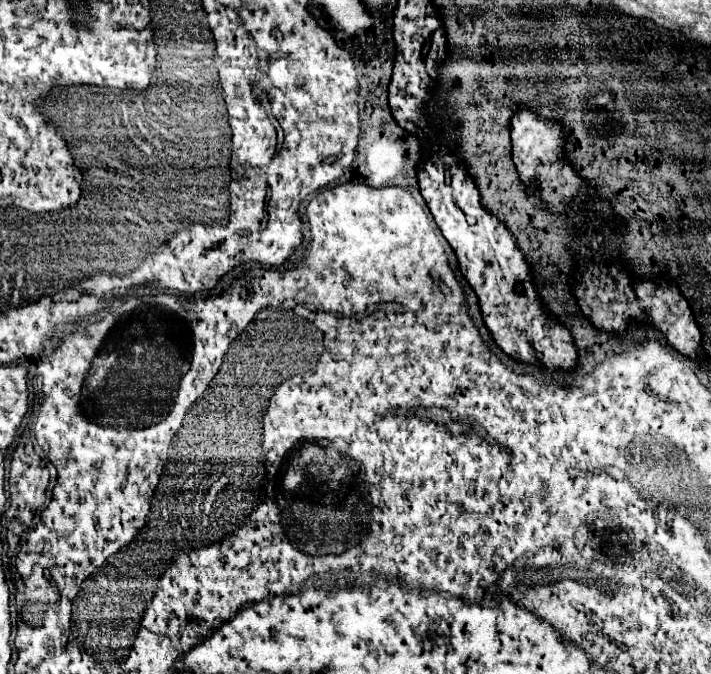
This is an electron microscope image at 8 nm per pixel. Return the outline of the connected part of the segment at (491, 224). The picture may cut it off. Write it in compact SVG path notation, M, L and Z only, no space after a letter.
M426 158L424 166L420 166L420 170L418 170L418 182L420 182L420 192L440 228L440 232L444 234L444 238L456 252L460 272L464 274L464 278L468 280L468 284L472 286L472 290L476 292L476 296L480 300L482 318L484 318L486 328L490 330L492 340L512 360L532 364L532 366L542 366L542 368L548 368L548 370L560 372L560 374L572 372L578 366L578 348L574 346L574 338L570 336L568 328L564 328L556 320L548 318L548 314L544 314L544 310L540 310L540 302L536 302L536 288L532 286L532 274L530 274L530 266L528 266L526 258L518 250L518 246L512 238L512 232L504 224L500 224L498 218L492 218L492 214L488 214L482 208L480 194L476 190L474 182L464 174L464 166L460 162L456 162L456 158L432 158L432 162L428 162L428 158Z

